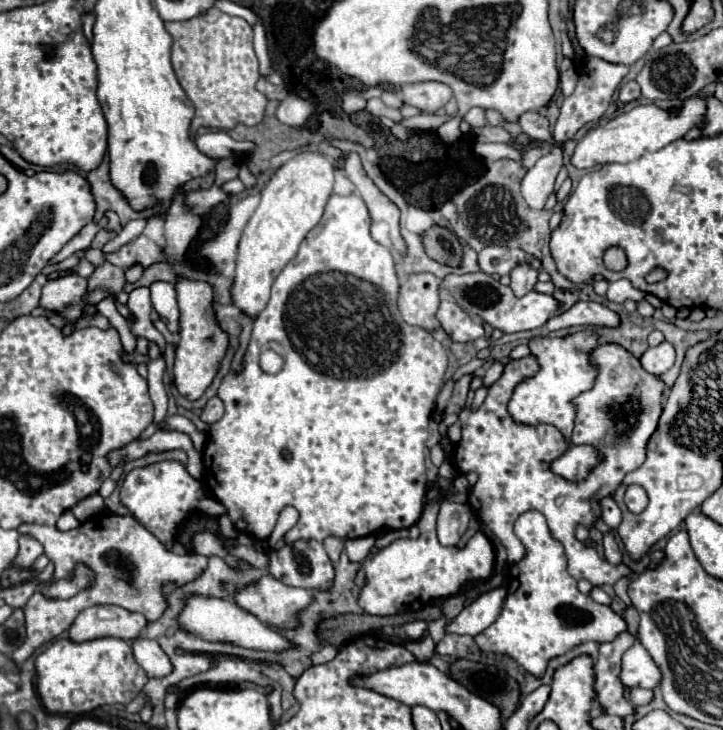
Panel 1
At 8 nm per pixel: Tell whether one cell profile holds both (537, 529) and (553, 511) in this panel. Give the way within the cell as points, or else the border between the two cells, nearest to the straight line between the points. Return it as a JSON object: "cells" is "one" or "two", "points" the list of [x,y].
{"cells":"two","points":[[529,509],[538,510],[541,514],[543,514],[543,516],[547,519],[547,526],[551,531],[552,537],[555,539]]}

